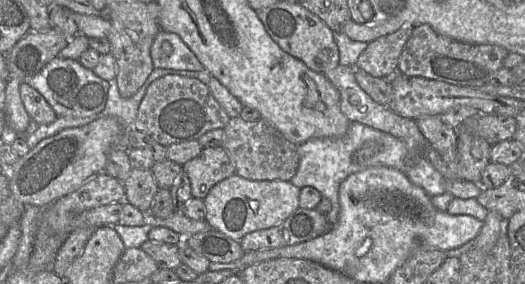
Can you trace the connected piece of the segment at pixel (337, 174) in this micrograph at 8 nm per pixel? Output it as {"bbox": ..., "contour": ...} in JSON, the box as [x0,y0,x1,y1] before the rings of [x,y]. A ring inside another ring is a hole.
{"bbox":[290,122,454,225],"contour":[[[351,122],[342,137],[326,137],[308,140],[298,146],[299,165],[290,180],[299,189],[310,186],[317,189],[322,197],[329,199],[331,209],[326,215],[327,224],[334,225],[340,212],[339,185],[349,175],[372,167],[389,167],[403,172],[417,187],[423,189],[439,210],[445,211],[454,197],[445,192],[445,178],[431,163],[419,157],[420,150],[408,148],[407,144],[395,136],[372,127]]]}

